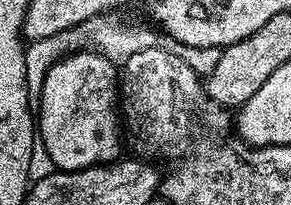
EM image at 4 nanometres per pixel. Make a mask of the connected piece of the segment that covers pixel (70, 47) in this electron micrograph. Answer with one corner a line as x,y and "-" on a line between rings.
104,16
91,18
74,28
54,32
54,36
44,36
42,40
27,43
24,59
26,60
26,88
28,89
29,103
39,103
42,96
42,84
46,80
46,72
50,72
50,68
54,68
56,62
62,61
69,54
78,54
84,51
95,52
104,55
113,64
122,64
126,60
130,60
130,56
134,56
134,52
142,52
146,48
154,48
158,45
157,31
151,25
131,30
128,26
119,26
116,22
107,22
108,20

